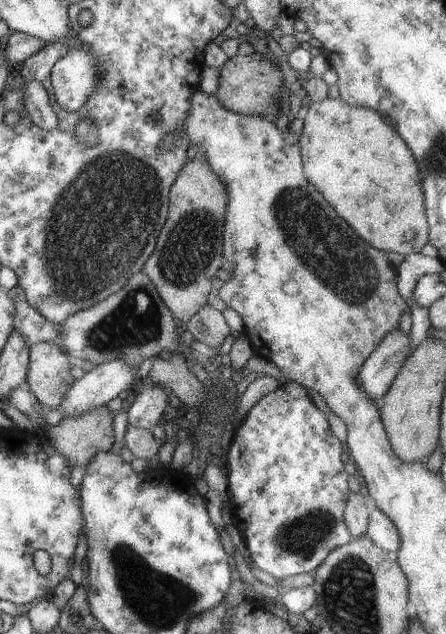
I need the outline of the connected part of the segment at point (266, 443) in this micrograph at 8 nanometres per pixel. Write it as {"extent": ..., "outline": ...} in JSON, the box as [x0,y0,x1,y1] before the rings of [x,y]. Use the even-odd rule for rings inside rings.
{"extent":[225,380,352,580],"outline":[[[283,380],[274,392],[268,393],[258,401],[239,423],[225,462],[228,471],[229,508],[233,525],[241,532],[246,548],[249,550],[250,558],[259,570],[271,574],[277,580],[303,572],[311,572],[319,568],[327,556],[336,548],[352,540],[351,532],[349,532],[344,519],[344,510],[347,506],[347,496],[349,496],[350,490],[347,483],[348,474],[345,471],[343,460],[341,460],[341,454],[343,454],[343,443],[333,435],[329,422],[327,422],[326,414],[313,402],[313,398],[311,395],[309,396],[307,388],[297,382]]]}

